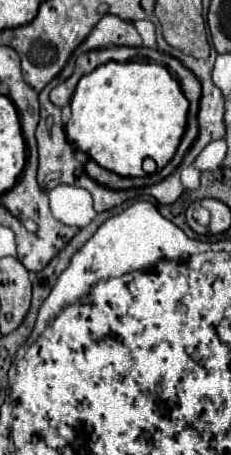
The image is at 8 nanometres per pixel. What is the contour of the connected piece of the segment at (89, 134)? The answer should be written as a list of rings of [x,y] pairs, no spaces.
[[[110,61],[106,65],[96,67],[92,73],[84,75],[78,81],[78,87],[70,101],[72,117],[66,123],[66,137],[78,149],[84,151],[92,161],[118,173],[120,177],[144,177],[142,161],[152,157],[162,169],[176,153],[182,133],[186,129],[186,113],[188,113],[188,99],[182,95],[178,81],[168,73],[166,67],[148,63],[148,61],[126,61],[116,63]]]

